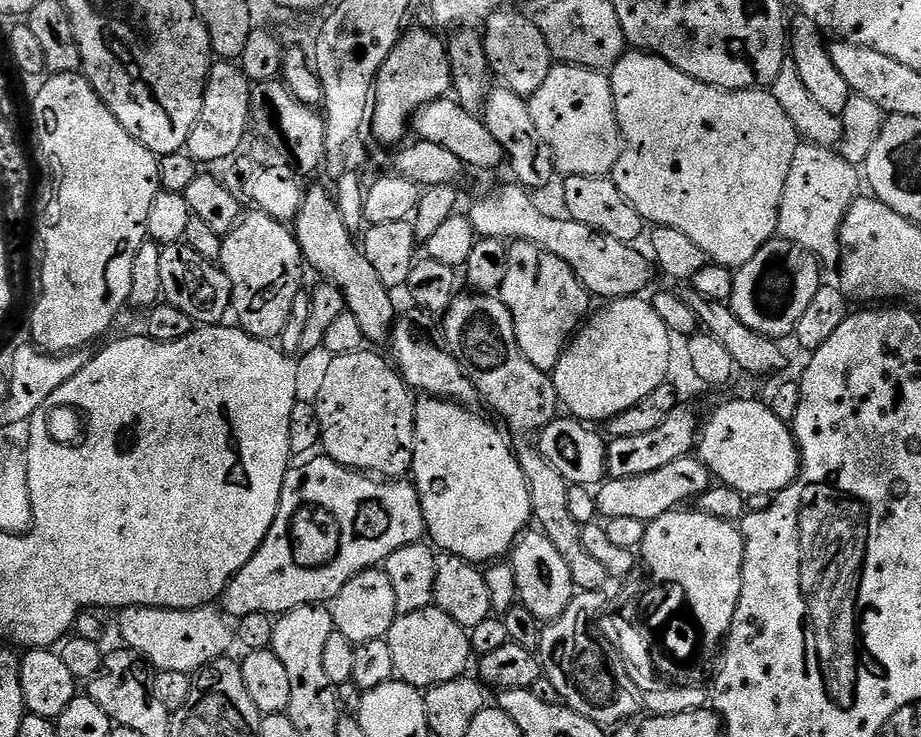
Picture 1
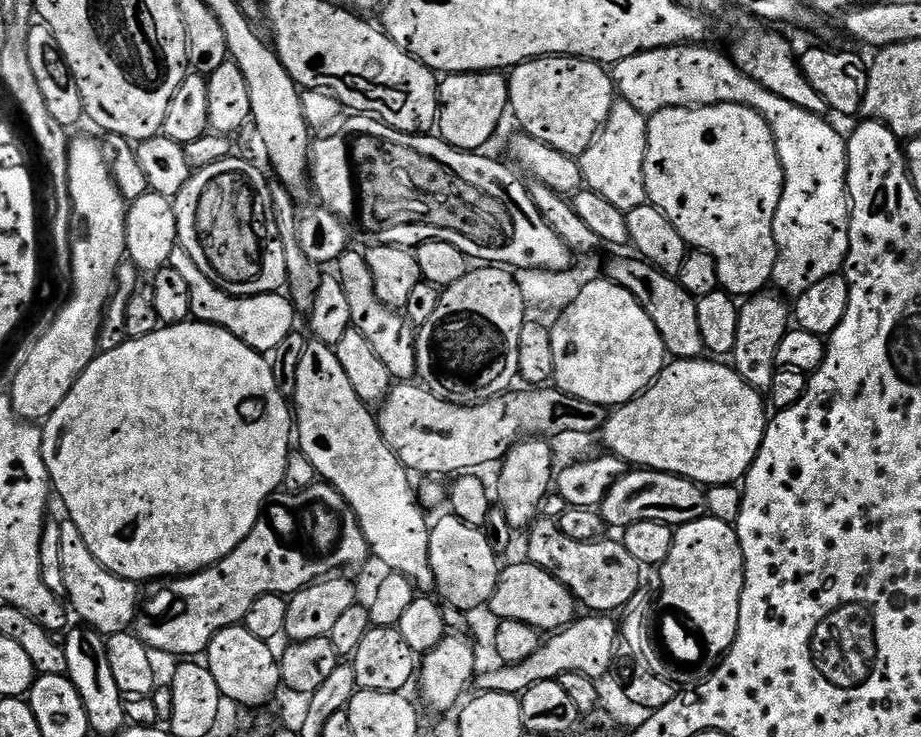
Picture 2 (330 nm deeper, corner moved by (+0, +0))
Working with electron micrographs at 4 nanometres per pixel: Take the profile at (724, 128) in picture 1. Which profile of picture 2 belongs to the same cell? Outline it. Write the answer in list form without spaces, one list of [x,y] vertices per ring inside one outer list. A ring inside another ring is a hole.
[[[715,104],[701,108],[667,108],[661,112],[655,112],[653,116],[648,117],[648,149],[644,159],[644,177],[646,178],[648,203],[658,210],[662,210],[662,214],[666,214],[670,226],[674,226],[674,230],[678,230],[678,234],[682,234],[684,243],[688,245],[689,249],[705,252],[714,258],[716,269],[720,275],[720,288],[723,291],[733,298],[747,298],[765,291],[772,284],[774,262],[776,261],[774,214],[778,210],[778,202],[782,198],[784,171],[782,170],[782,162],[778,158],[778,150],[772,137],[772,131],[767,122],[753,108],[737,104]]]

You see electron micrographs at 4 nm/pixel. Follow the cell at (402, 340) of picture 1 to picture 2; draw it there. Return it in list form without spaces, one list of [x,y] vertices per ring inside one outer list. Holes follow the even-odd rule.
[[[349,250],[341,254],[336,259],[334,275],[350,302],[352,327],[366,334],[374,352],[386,362],[386,370],[390,370],[393,378],[400,382],[411,381],[416,376],[416,332],[397,309],[378,302],[378,294],[374,294],[374,278],[370,275],[370,266],[366,266],[364,252]]]

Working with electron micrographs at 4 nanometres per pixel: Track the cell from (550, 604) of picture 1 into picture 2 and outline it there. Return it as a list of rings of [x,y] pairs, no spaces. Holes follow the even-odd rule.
[[[525,438],[504,455],[499,465],[500,477],[494,484],[494,500],[504,512],[506,522],[514,530],[524,530],[541,515],[540,504],[554,484],[554,467],[552,468],[552,448],[547,439]]]

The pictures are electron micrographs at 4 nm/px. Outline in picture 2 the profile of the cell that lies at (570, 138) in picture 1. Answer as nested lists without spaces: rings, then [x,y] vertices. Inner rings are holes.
[[[617,99],[600,135],[578,159],[587,191],[602,194],[606,202],[618,206],[625,214],[648,203],[644,159],[648,149],[648,117],[643,116],[630,102]]]

